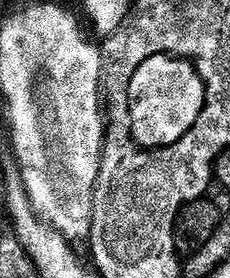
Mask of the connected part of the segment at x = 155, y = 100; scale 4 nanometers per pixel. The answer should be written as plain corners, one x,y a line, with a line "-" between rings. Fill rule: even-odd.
138,54
138,57
136,55
122,56
118,64
124,72
133,68
128,82
128,100
124,102
124,108
130,113
130,128
126,130
126,126
124,128
120,126
112,134
105,134
105,136
134,138
134,140
140,140
140,150
150,150
150,144
154,142
170,142
174,138
178,140
184,138
190,132
188,130
199,123
208,95
205,80
193,61
163,54
156,54
144,61

